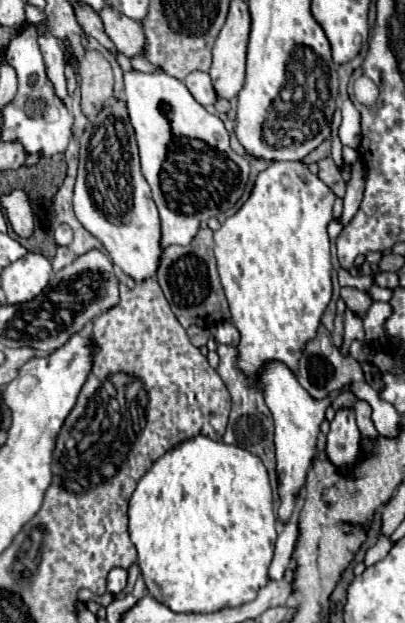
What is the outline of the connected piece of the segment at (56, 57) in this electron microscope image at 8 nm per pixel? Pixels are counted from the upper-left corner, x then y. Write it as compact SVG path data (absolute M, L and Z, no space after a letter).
M39 27L39 45L41 45L41 53L47 65L47 75L55 87L55 93L61 101L67 101L69 93L67 93L67 85L65 85L65 75L63 75L63 67L65 67L65 53L59 45L59 41L55 37L47 37L49 33Z

